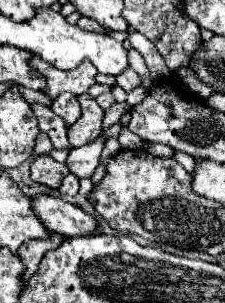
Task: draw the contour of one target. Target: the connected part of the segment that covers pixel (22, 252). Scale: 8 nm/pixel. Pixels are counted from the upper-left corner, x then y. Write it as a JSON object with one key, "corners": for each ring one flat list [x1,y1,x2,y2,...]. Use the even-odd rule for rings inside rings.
{"corners":[[49,234,49,238,45,238,45,240,29,240,29,242,21,244,21,248,17,250,17,254,21,256,21,260,25,260,25,266,27,266,25,280,37,270,41,258,43,258,49,250,55,250,57,246,61,246,63,240,65,240,65,236]]}

